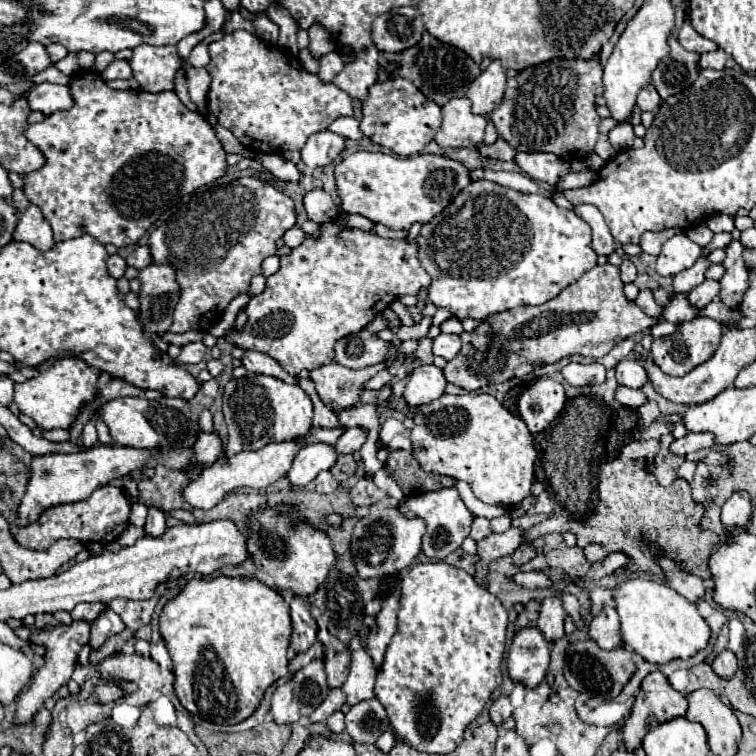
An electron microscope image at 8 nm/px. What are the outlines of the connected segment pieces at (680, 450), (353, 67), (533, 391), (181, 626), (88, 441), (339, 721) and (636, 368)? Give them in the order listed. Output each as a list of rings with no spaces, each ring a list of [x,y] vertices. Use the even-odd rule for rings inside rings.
[[[690,432],[688,436],[674,440],[670,446],[670,452],[686,456],[686,454],[692,454],[700,448],[714,448],[714,446],[716,446],[716,442],[714,442],[712,432]]]
[[[366,48],[356,54],[354,62],[348,62],[343,70],[332,81],[334,86],[350,94],[354,100],[366,100],[368,88],[376,82],[378,74],[378,50]]]
[[[538,378],[518,400],[518,410],[532,434],[542,432],[564,408],[566,394],[560,382],[552,378]]]
[[[254,578],[190,580],[160,614],[160,634],[174,662],[174,688],[180,704],[202,720],[214,724],[238,724],[246,720],[264,698],[264,692],[278,678],[288,674],[288,644],[292,634],[290,606],[284,598]]]
[[[94,420],[86,422],[84,426],[84,434],[82,434],[82,446],[90,448],[90,446],[96,446],[98,444],[98,436],[96,436],[96,426],[94,426]]]
[[[338,710],[338,712],[334,712],[328,720],[326,720],[326,726],[334,732],[334,734],[340,734],[342,730],[344,730],[344,714]]]
[[[632,358],[620,360],[620,364],[616,366],[616,378],[618,378],[618,384],[628,388],[642,388],[648,382],[644,368]]]

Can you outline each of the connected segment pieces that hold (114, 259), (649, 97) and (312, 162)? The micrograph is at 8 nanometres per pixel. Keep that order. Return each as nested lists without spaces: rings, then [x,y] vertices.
[[[114,254],[114,256],[110,256],[108,258],[108,262],[106,262],[106,266],[108,266],[108,272],[110,272],[110,276],[112,278],[122,278],[124,276],[124,272],[126,272],[126,262],[124,262],[124,258],[120,258],[118,254]]]
[[[654,84],[644,86],[644,88],[640,90],[640,94],[638,94],[638,108],[640,108],[640,110],[656,112],[658,106],[660,106],[660,102],[662,102],[662,100],[660,100],[660,96],[658,96]]]
[[[322,130],[306,140],[304,148],[300,150],[300,156],[306,166],[318,168],[334,162],[342,150],[344,150],[344,138],[330,130]]]

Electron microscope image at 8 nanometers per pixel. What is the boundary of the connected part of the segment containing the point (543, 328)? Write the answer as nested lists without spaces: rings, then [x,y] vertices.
[[[598,264],[546,304],[518,306],[486,318],[470,334],[462,332],[462,348],[458,356],[444,366],[444,378],[468,392],[480,390],[514,376],[526,376],[534,372],[536,366],[554,364],[574,354],[600,358],[620,340],[632,338],[656,322],[658,320],[646,316],[634,302],[624,298],[620,268]]]

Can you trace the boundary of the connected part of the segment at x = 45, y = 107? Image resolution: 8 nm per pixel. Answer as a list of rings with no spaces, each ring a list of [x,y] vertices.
[[[42,82],[28,92],[28,104],[32,110],[42,114],[54,114],[58,110],[68,110],[74,106],[74,98],[70,94],[70,86]]]

